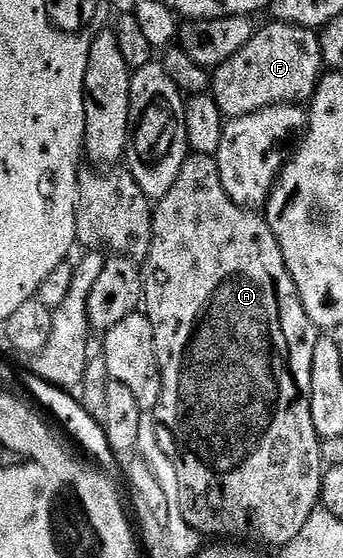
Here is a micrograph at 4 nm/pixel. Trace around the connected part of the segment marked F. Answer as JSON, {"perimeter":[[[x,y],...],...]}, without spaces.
{"perimeter":[[[271,22],[268,28],[260,27],[255,37],[241,50],[237,50],[233,58],[229,58],[229,62],[233,62],[233,59],[237,60],[237,68],[245,68],[245,72],[247,68],[259,68],[259,82],[237,84],[237,86],[259,86],[259,105],[263,108],[310,101],[315,95],[313,82],[320,82],[321,77],[316,72],[311,76],[309,68],[315,64],[315,60],[317,66],[325,66],[323,55],[317,54],[317,47],[313,48],[318,44],[309,44],[310,32],[312,32],[310,28],[278,22]]]}

